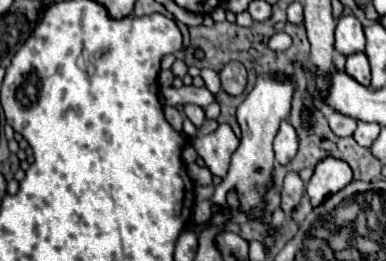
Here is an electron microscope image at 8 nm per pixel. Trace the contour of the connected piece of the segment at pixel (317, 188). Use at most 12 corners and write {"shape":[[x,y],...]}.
{"shape":[[321,160],[309,180],[313,206],[353,180],[343,160]]}

